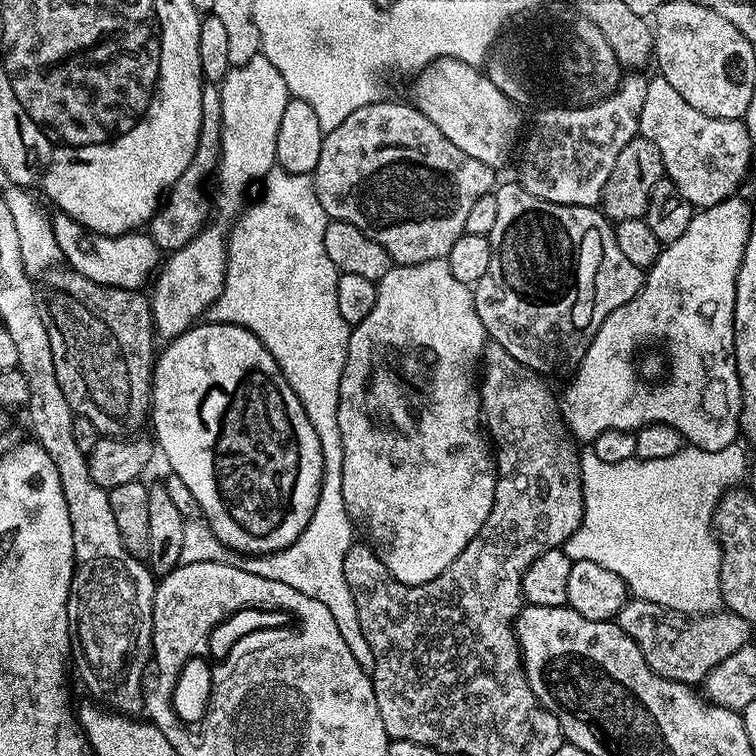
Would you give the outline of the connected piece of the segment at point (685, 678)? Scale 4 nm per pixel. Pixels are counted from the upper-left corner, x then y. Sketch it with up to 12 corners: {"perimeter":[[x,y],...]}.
{"perimeter":[[634,598],[618,623],[655,672],[693,686],[749,643],[727,610]]}

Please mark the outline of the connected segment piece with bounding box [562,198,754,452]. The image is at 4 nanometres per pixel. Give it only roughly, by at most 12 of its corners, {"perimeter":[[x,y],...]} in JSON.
{"perimeter":[[699,209],[562,396],[577,441],[737,443],[752,212]]}

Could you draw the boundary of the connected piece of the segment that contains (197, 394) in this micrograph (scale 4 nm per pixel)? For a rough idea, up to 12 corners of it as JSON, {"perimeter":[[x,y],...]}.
{"perimeter":[[250,330],[159,349],[150,428],[245,557],[306,530],[318,434]]}

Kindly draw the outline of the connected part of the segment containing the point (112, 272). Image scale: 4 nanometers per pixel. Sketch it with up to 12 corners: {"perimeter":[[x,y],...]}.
{"perimeter":[[51,221],[71,271],[111,288],[140,290],[161,267],[143,231],[82,234]]}

